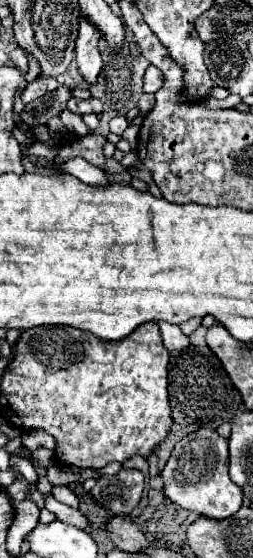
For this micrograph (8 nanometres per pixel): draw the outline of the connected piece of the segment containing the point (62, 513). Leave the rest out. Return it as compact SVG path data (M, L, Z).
M46 497L46 509L50 509L60 521L64 521L68 525L74 525L78 529L86 529L88 527L88 519L82 515L80 509L68 507L68 505L56 501L54 497Z

